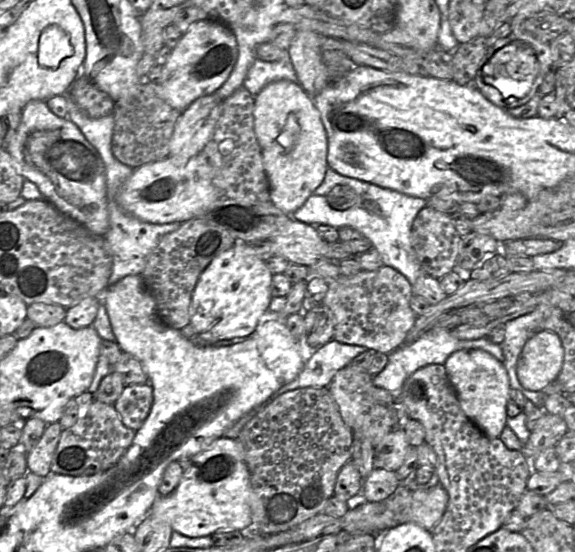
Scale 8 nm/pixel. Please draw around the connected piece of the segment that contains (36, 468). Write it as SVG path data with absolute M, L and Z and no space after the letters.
M58 422L47 425L37 445L27 453L28 471L42 477L51 474L53 455L62 431L63 428Z

